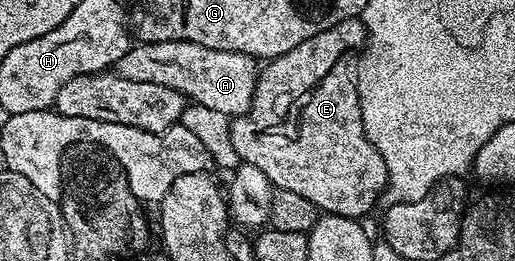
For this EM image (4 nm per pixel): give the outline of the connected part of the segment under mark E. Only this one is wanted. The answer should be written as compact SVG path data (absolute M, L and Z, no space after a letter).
M359 18L347 19L338 25L334 25L330 29L326 29L322 33L318 33L314 37L310 37L310 41L302 41L302 45L298 45L294 49L290 49L290 53L280 55L277 59L271 60L267 64L268 67L259 72L256 81L256 92L252 98L250 109L244 115L235 116L231 120L230 140L233 141L234 149L237 150L237 157L240 161L257 166L272 183L276 189L290 189L290 193L302 193L302 197L306 197L306 201L310 201L321 212L329 215L341 215L342 217L350 217L351 219L360 221L365 217L364 214L371 209L376 203L379 195L385 194L388 185L388 174L386 173L386 161L382 161L382 153L378 153L378 149L374 149L374 145L370 145L370 141L364 132L362 125L362 109L360 108L360 98L356 92L356 80L350 74L344 72L344 67L340 64L340 58L348 55L351 51L359 52L365 46L368 38L368 31L364 28L363 22Z

